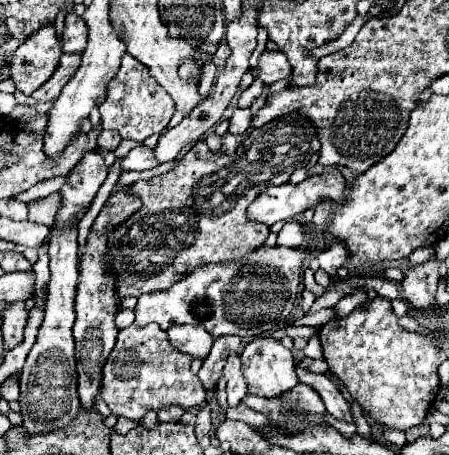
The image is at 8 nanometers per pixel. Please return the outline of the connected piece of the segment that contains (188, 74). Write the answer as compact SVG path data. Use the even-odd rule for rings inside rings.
M187 60L181 64L181 78L187 80L187 78L195 78L199 80L201 78L201 64L197 60Z

